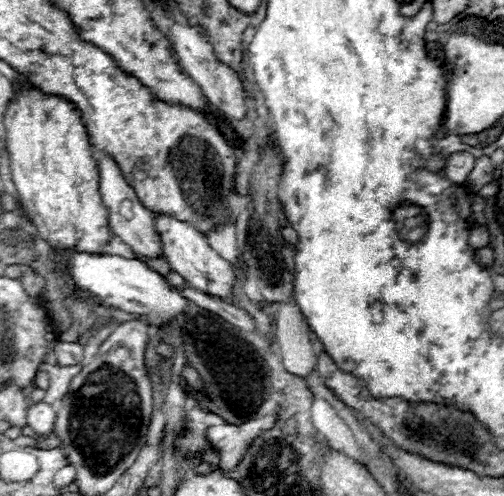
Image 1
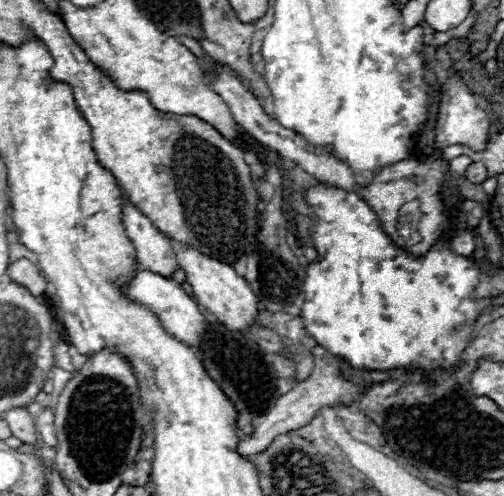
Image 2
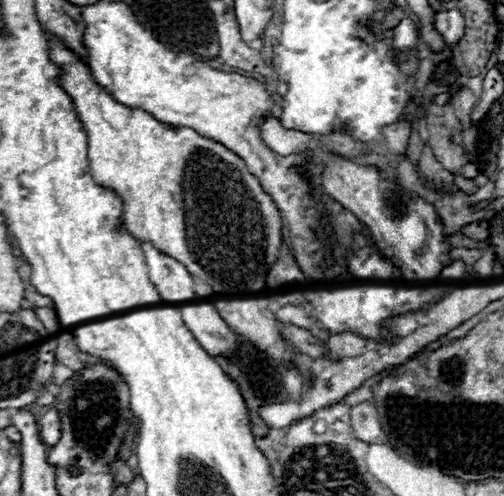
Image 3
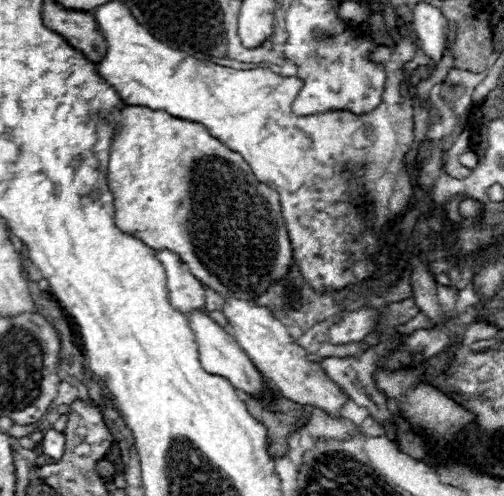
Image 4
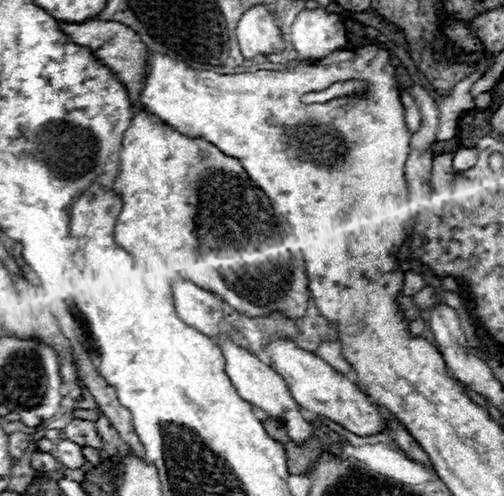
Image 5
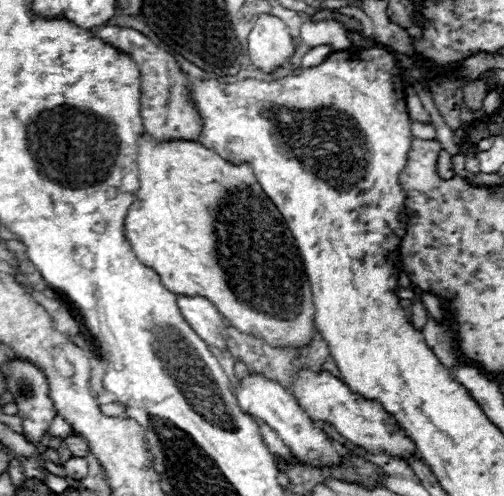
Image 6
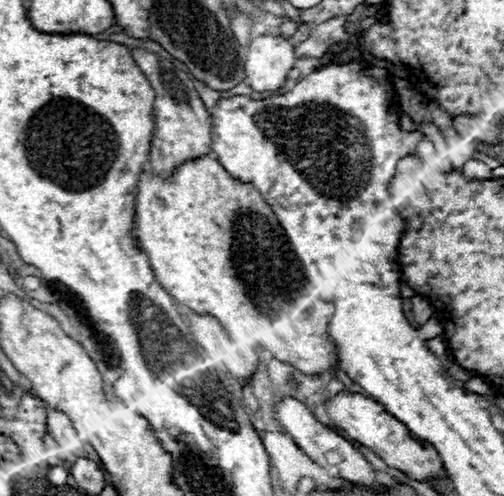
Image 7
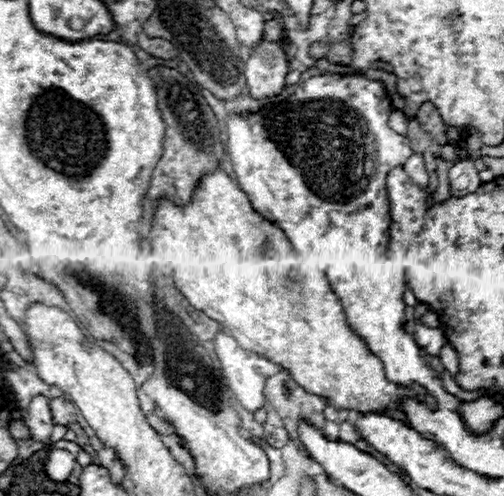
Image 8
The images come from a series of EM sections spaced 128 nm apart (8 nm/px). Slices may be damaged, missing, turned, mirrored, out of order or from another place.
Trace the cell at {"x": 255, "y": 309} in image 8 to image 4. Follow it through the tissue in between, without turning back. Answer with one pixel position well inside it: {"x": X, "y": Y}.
{"x": 176, "y": 187}

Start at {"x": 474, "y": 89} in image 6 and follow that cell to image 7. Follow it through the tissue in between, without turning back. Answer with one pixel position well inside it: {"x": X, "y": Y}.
{"x": 464, "y": 126}

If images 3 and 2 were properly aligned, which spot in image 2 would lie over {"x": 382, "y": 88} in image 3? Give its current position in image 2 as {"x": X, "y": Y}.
{"x": 381, "y": 81}

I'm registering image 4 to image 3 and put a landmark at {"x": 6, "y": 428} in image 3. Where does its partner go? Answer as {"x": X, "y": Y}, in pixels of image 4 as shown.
{"x": 8, "y": 437}

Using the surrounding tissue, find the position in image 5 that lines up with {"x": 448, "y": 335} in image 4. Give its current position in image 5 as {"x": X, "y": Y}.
{"x": 453, "y": 334}

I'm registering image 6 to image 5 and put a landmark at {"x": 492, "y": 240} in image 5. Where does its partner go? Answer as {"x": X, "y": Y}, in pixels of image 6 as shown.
{"x": 487, "y": 241}

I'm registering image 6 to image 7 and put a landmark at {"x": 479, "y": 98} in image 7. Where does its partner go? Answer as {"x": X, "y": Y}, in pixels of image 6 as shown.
{"x": 482, "y": 95}

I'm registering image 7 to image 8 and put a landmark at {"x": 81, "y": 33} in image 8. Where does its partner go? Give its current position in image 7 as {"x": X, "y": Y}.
{"x": 84, "y": 37}

